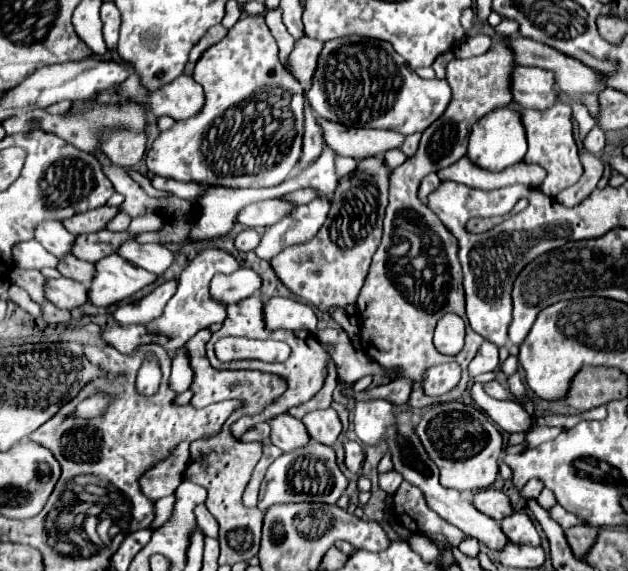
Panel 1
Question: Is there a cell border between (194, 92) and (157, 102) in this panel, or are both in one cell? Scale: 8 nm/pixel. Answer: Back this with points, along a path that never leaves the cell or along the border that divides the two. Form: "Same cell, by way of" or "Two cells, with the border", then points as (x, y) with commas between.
Same cell, by way of (157, 95)

